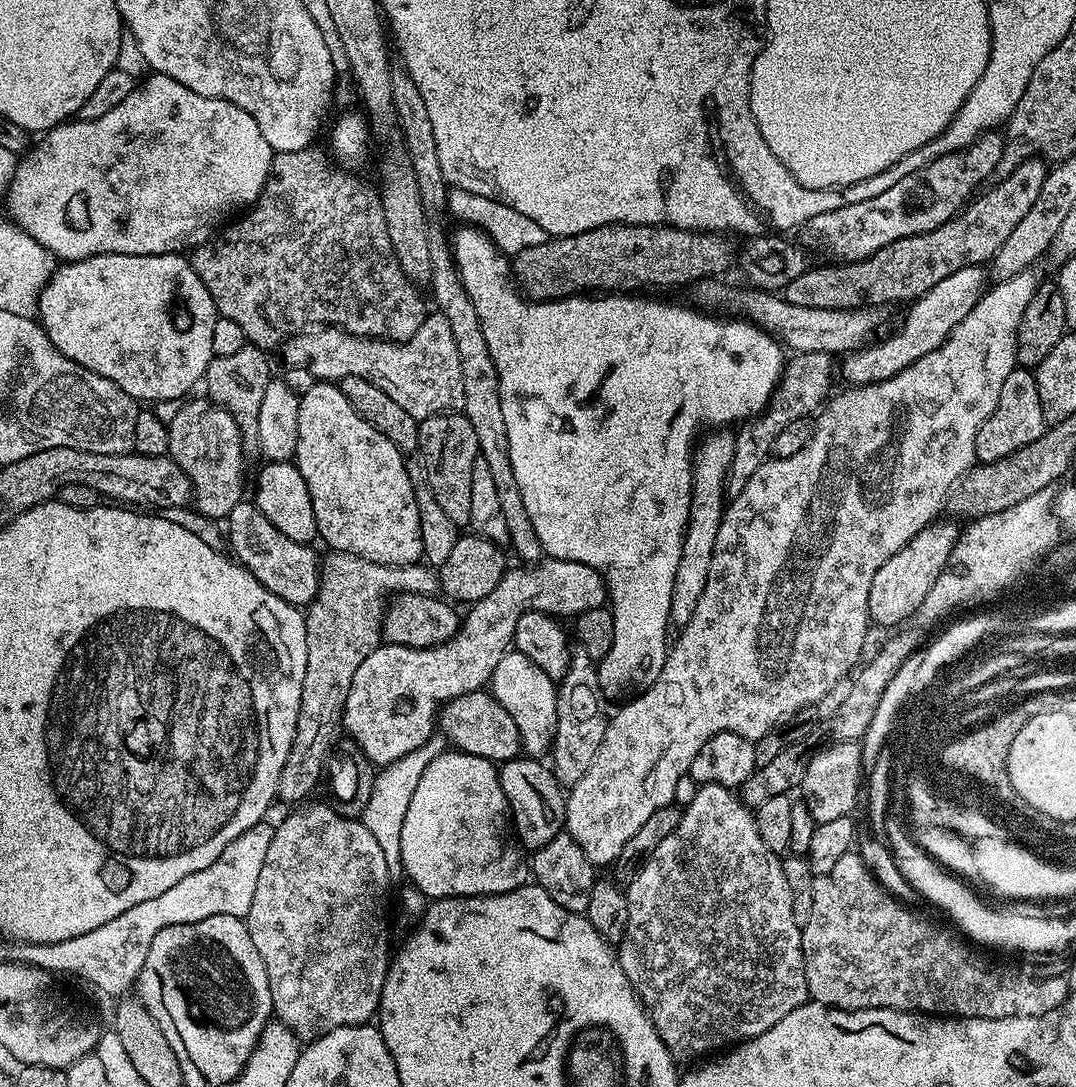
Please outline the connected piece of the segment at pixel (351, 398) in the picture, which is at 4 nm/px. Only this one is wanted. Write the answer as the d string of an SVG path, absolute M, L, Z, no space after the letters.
M347 376L339 380L338 386L342 390L342 394L346 394L346 402L350 402L350 406L354 406L354 410L358 410L358 414L362 418L366 418L366 422L370 422L370 426L374 426L374 430L386 434L386 438L390 438L390 442L394 442L394 446L398 446L398 450L407 458L404 465L410 474L410 482L414 486L414 494L418 502L423 559L433 569L439 570L449 554L453 552L454 542L458 542L462 532L457 524L450 522L450 518L442 510L442 506L438 506L438 502L434 499L434 494L424 477L424 463L417 455L420 451L418 421L410 414L406 414L406 410L402 410L402 406L398 406L398 402L394 402L394 398L389 398L383 390L378 390L378 386L374 386L374 382L366 382L366 378Z

